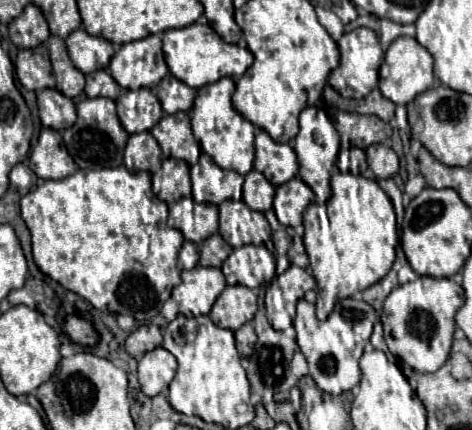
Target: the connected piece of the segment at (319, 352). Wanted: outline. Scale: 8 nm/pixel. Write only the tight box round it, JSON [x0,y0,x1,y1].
[294,298,376,394]

